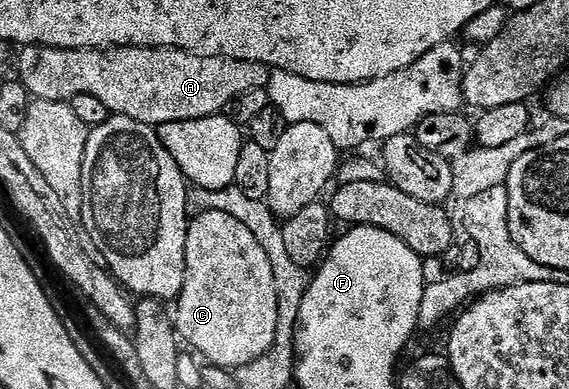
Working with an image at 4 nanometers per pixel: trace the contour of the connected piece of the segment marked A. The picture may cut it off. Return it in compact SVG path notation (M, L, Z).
M25 45L17 55L18 80L25 91L37 100L70 102L74 97L90 94L96 97L111 115L130 118L140 124L159 126L166 122L197 120L220 114L231 99L256 89L267 89L269 69L245 60L223 60L217 56L196 56L170 48L54 48Z

